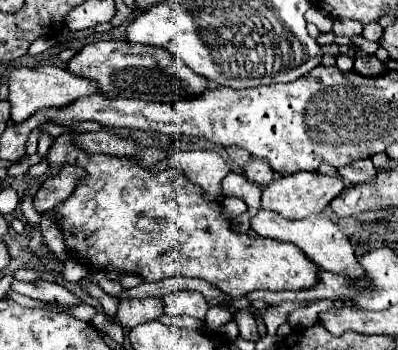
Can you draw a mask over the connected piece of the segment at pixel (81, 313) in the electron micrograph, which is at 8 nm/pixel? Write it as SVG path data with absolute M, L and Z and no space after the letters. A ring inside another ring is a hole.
M80 305L80 307L72 307L63 310L63 313L72 315L72 317L76 317L76 319L84 319L86 323L90 323L90 321L92 321L92 317L96 315L96 309L94 309L92 305Z

